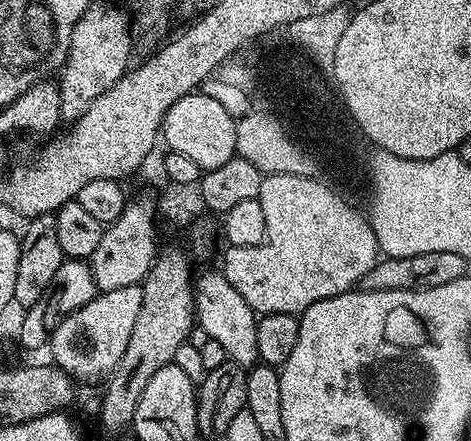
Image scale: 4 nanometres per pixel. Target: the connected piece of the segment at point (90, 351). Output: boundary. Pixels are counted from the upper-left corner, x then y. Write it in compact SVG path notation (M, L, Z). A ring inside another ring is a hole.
M141 284L123 286L123 290L98 291L97 297L87 302L87 306L79 306L79 310L57 321L57 328L50 335L47 345L47 352L53 355L52 363L77 382L100 381L108 377L115 366L119 366L119 358L123 358L127 342L131 342L131 330L135 330L135 318L139 318L142 306Z

